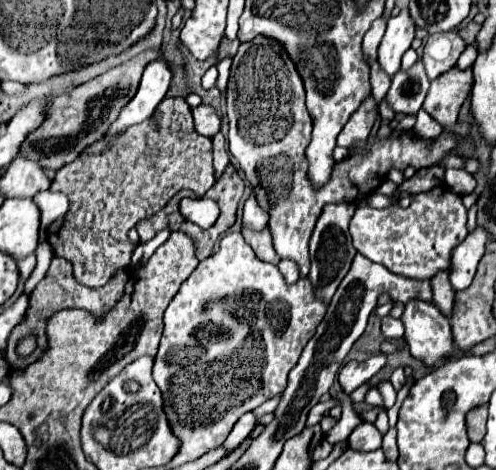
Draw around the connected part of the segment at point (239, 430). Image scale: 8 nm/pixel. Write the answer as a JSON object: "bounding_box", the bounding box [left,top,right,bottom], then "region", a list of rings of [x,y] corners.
{"bounding_box":[223,412,255,450],"region":[[[247,412],[247,414],[243,414],[239,420],[237,420],[237,424],[233,426],[233,430],[231,430],[231,434],[227,436],[227,440],[223,442],[223,446],[225,446],[225,450],[233,450],[233,448],[237,448],[247,436],[249,436],[249,432],[253,430],[253,426],[255,426],[255,416],[253,416],[253,412]]]}

